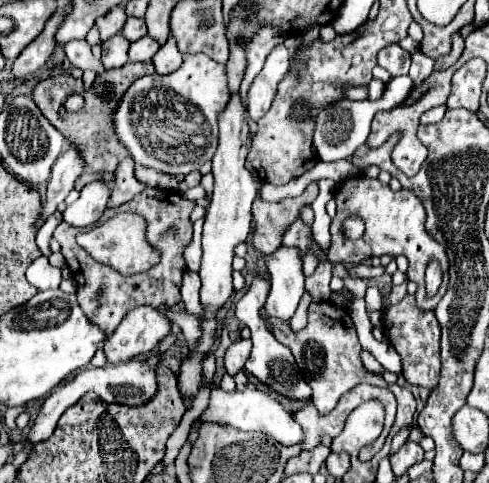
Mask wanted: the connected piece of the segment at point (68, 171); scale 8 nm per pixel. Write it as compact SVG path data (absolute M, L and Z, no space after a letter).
M69 146L59 160L53 164L53 172L51 178L47 182L47 196L45 196L45 204L41 208L39 218L35 220L35 228L41 228L43 222L57 210L57 206L67 198L67 194L73 190L75 180L81 176L83 172L83 164L81 164L81 156L77 156L77 150L73 146Z

